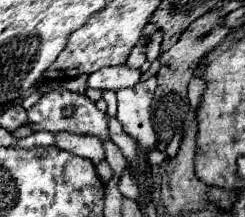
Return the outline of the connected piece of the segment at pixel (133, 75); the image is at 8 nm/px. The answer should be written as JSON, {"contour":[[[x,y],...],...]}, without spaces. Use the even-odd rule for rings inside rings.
{"contour":[[[116,65],[116,67],[104,67],[90,75],[88,85],[94,89],[108,89],[118,91],[124,87],[134,87],[136,81],[140,81],[140,71],[130,69],[128,65]]]}

